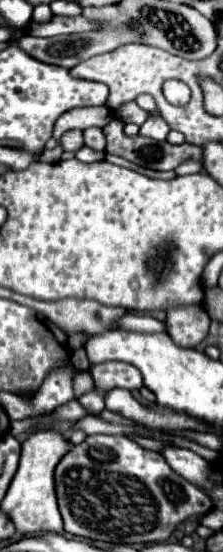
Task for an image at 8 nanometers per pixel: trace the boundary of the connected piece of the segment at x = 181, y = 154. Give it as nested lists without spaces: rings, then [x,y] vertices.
[[[116,117],[104,127],[104,135],[108,141],[106,153],[120,155],[136,165],[156,169],[156,171],[176,169],[180,163],[184,163],[188,159],[204,163],[202,147],[190,145],[190,143],[182,143],[182,145],[172,145],[168,141],[160,143],[156,139],[140,137],[140,135],[126,137],[122,127],[124,127],[124,123]]]

